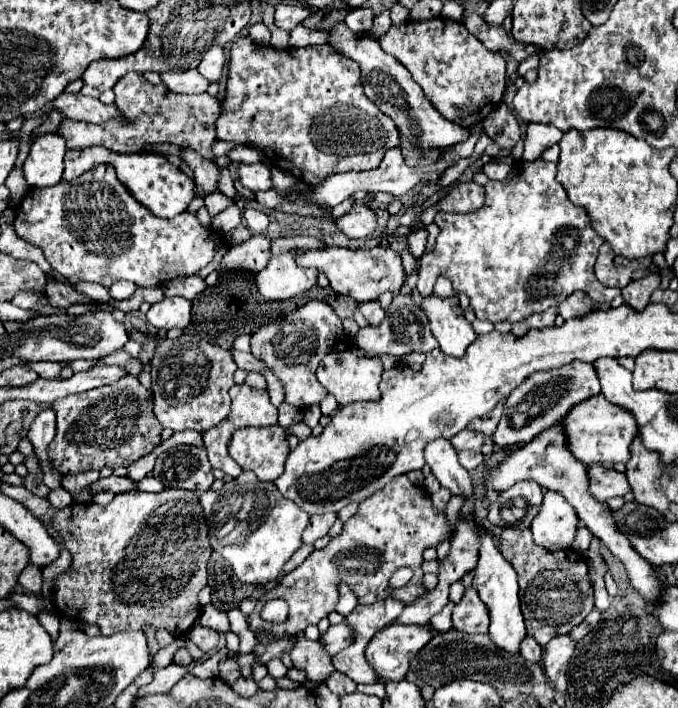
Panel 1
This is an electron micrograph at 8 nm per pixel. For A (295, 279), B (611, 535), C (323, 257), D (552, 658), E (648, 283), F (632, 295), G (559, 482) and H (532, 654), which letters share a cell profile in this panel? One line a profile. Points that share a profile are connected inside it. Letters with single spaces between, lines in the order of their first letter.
A
B G
C
D
E F
H

